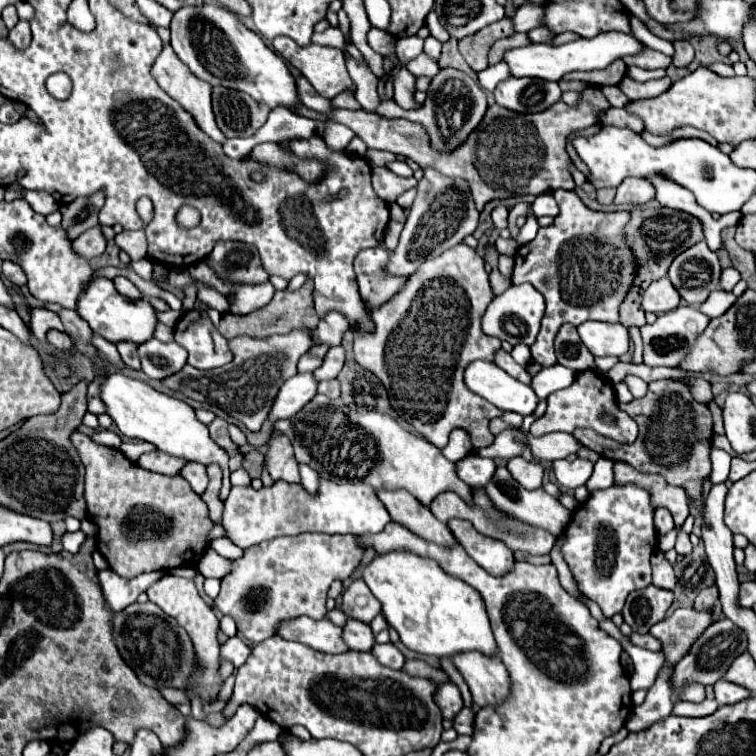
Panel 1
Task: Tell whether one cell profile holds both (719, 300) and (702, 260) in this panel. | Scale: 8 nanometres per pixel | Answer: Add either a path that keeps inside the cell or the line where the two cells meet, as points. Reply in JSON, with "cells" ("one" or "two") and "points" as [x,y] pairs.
{"cells":"two","points":[[699,307],[703,302],[706,302],[706,299],[709,298],[709,296],[715,290],[720,289]]}

